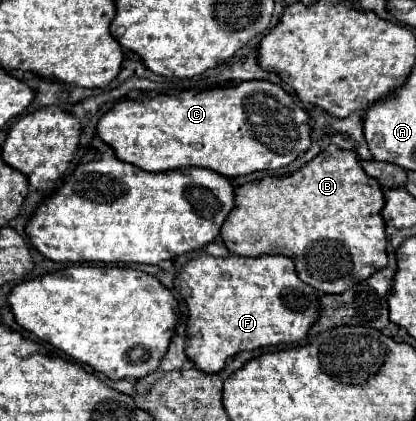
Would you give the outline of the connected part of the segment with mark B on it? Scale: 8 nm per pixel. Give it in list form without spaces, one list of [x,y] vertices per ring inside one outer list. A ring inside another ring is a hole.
[[[329,145],[315,159],[287,177],[265,177],[237,187],[235,209],[221,227],[221,237],[235,255],[287,255],[295,261],[297,273],[307,285],[325,293],[343,293],[371,277],[375,271],[387,267],[387,235],[381,217],[383,205],[383,187],[363,171],[359,157],[353,151]]]

